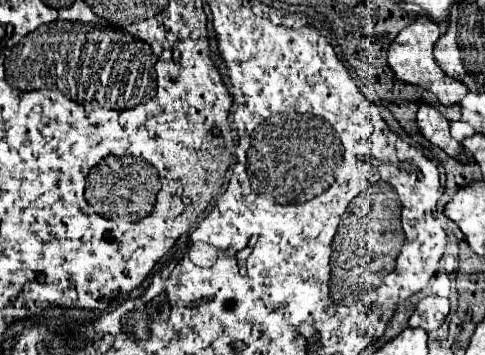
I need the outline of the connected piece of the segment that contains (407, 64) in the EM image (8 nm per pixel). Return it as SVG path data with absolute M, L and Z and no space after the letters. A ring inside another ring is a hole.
M425 17L417 19L413 25L405 27L405 29L393 39L393 43L389 45L387 65L389 65L391 71L395 73L395 79L397 79L397 81L423 87L423 89L431 91L441 105L447 105L447 107L449 107L449 105L461 103L461 99L463 99L465 93L467 93L467 87L465 87L461 81L447 77L447 75L439 69L439 65L435 63L433 45L435 45L435 41L437 41L439 37L441 37L439 27L437 27L433 21L429 21L429 19L425 19Z

